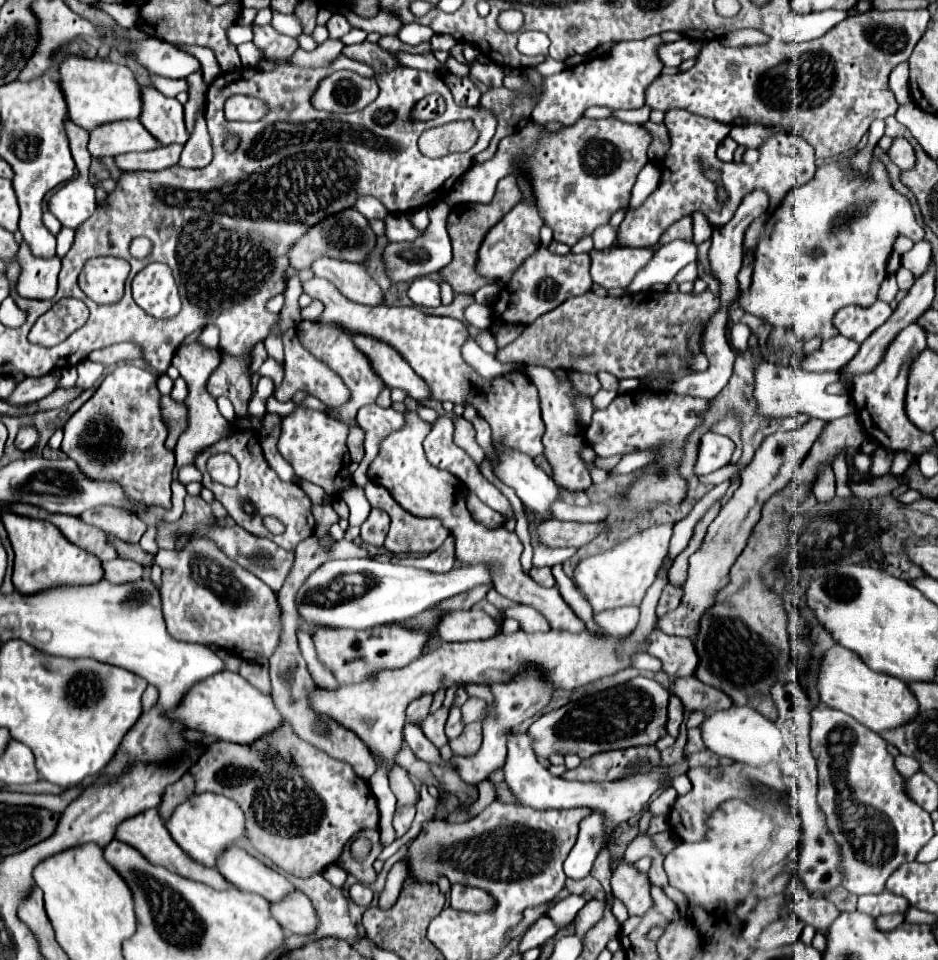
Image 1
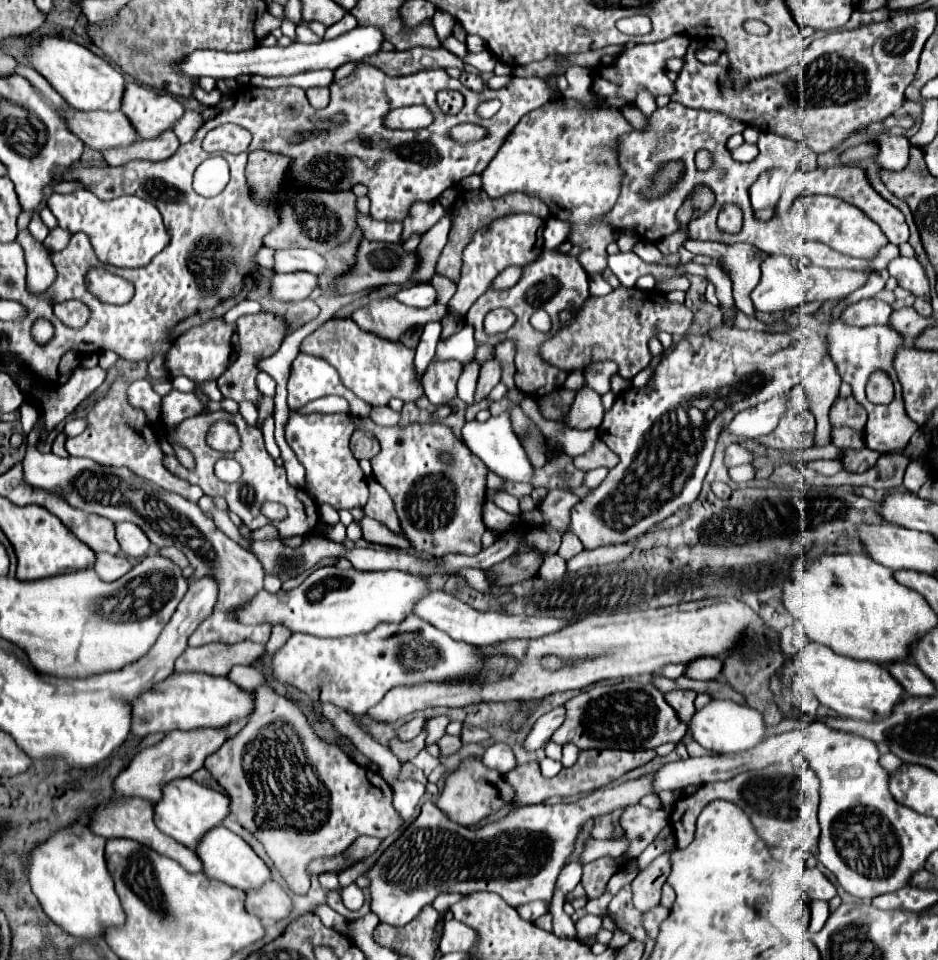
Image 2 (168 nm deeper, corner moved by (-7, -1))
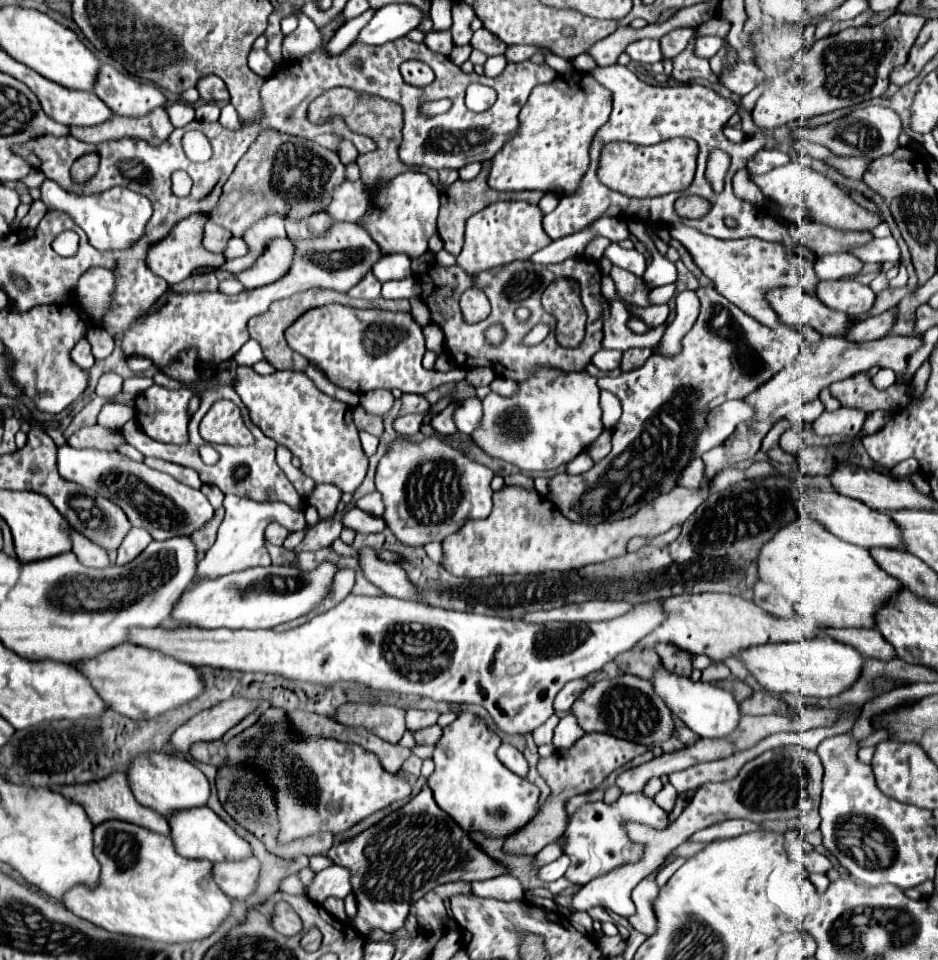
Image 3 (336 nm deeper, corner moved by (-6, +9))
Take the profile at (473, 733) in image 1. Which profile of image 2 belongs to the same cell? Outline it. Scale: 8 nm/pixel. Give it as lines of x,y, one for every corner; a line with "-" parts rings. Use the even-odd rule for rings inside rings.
444,735
444,737
438,741
438,747
440,747
440,755
452,755
452,753
456,753
456,751
462,747
462,741
460,741
460,737

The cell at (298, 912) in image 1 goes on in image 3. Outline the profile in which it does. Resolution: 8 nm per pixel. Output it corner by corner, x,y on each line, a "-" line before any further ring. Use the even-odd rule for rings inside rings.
255,857
245,859
243,863
215,863
213,867
215,881
231,899
245,901
255,893
261,873
261,865

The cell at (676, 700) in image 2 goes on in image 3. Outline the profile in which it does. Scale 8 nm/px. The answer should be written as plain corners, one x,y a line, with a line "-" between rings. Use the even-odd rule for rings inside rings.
655,647
655,651
663,659
667,671
681,677
691,677
691,655
683,655
683,651
675,651
675,647

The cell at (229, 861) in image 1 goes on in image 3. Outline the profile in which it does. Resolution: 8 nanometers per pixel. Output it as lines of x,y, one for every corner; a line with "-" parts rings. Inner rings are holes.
209,807
185,811
183,815
175,815
175,819
169,819
169,823
171,823
171,841
175,845
175,851
187,859
199,859
199,861
205,859
211,863
223,863
223,861
243,861
253,855
249,843
243,837
239,837

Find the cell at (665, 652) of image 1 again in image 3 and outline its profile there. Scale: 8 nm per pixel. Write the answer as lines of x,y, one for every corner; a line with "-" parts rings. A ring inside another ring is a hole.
713,663
707,669
703,669
703,681
719,681
719,679
727,679
731,677
731,671
723,665
723,663

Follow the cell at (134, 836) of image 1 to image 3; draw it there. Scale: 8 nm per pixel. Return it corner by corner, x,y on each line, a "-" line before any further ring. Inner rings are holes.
115,773
115,775
109,775
107,779
101,779
99,783
87,783
83,787
55,787
55,791
59,791
65,799
81,805
87,813
87,817
91,819
93,825
101,825
105,821
111,821
111,819
119,819
119,821
127,821
127,823
133,823
133,825
139,825
139,827
145,827
153,833
159,833
159,835
165,835
165,837
171,837
171,831
169,831
169,821
163,819
161,815
155,815
155,811
151,811
149,807
143,807
131,787
129,787
129,779
125,773

